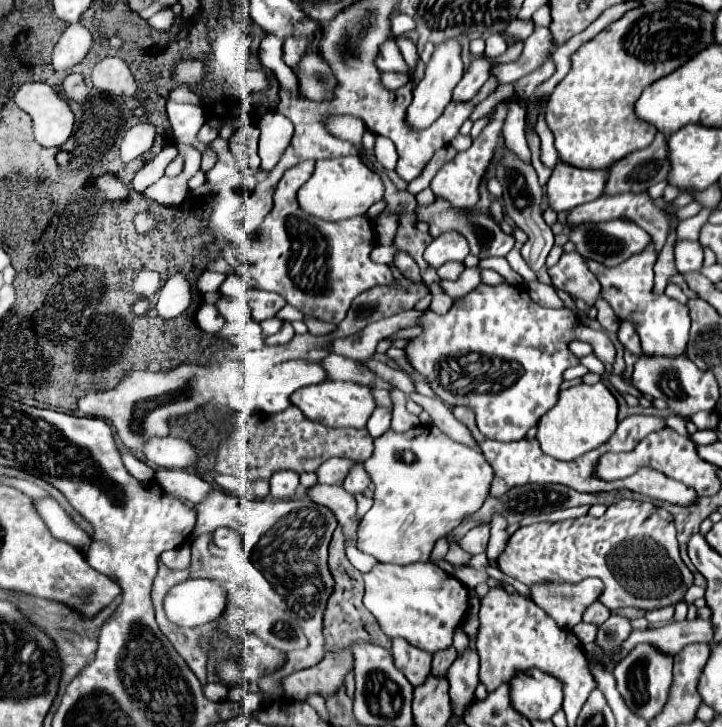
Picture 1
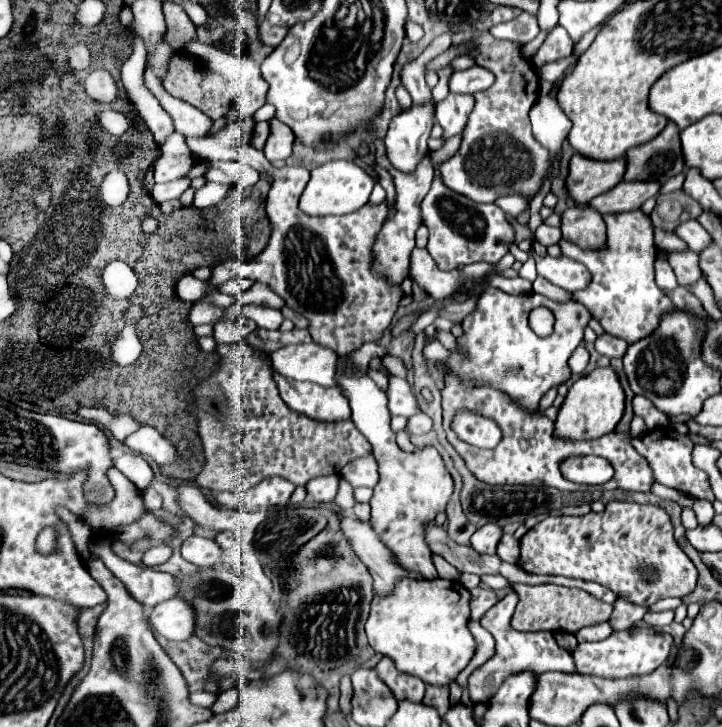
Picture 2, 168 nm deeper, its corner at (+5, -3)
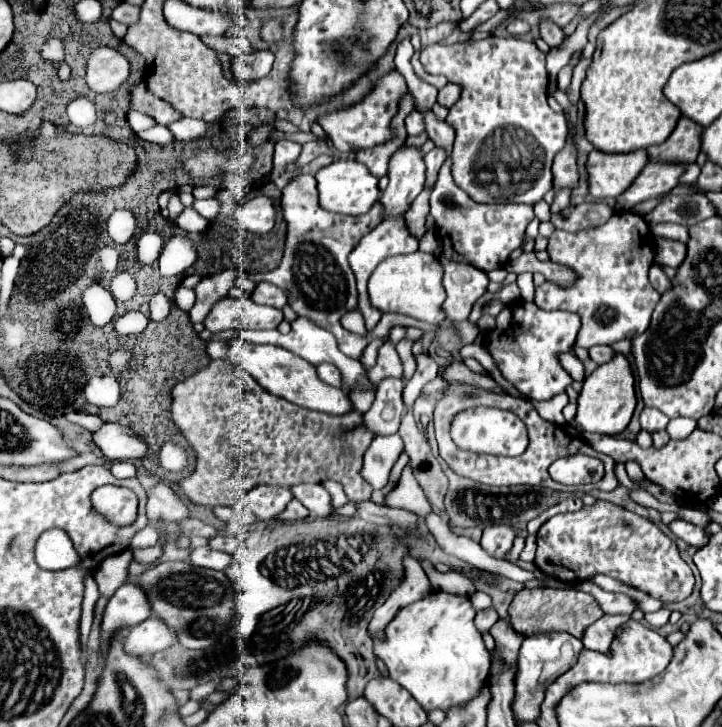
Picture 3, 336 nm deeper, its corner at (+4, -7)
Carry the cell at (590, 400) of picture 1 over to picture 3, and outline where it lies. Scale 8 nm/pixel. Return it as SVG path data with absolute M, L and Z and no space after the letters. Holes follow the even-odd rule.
M617 352L609 362L597 366L591 376L585 378L583 390L577 398L577 416L575 420L581 424L585 432L599 432L599 434L621 434L635 410L637 396L635 396L635 376L631 364L625 354Z

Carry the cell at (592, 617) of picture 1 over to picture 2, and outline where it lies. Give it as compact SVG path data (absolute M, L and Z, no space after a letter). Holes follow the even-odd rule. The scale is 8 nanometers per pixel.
M518 584L514 586L514 590L520 596L514 618L512 618L512 628L516 630L550 630L550 632L564 630L574 634L584 626L606 622L612 614L612 604L596 600L594 596L582 592L580 588L562 588L554 584L546 584L546 586Z

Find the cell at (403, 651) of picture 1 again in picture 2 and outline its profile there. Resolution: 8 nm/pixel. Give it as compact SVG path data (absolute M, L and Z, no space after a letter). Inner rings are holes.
M384 656L378 662L376 670L378 670L378 676L382 676L382 680L390 686L396 700L422 702L422 698L424 698L424 682L418 676L410 676L406 672L400 672L396 668L396 664L388 656Z

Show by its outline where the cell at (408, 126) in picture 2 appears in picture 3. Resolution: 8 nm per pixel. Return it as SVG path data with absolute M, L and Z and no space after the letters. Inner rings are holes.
M399 148L389 164L389 186L379 198L383 218L403 216L425 184L423 154L417 148Z

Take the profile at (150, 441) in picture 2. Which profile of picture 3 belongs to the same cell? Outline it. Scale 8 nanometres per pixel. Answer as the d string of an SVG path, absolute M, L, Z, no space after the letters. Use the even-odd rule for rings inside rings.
M105 422L93 432L93 442L109 460L137 460L147 454L147 444L131 428Z

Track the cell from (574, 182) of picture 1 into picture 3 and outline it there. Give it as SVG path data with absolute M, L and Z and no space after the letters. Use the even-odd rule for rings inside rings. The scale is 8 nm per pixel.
M593 150L587 160L589 194L595 198L617 198L633 184L637 174L647 166L647 150L627 154L607 154Z

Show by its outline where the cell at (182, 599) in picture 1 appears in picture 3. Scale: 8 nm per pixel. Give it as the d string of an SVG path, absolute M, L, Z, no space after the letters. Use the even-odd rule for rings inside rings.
M151 616L149 620L131 628L123 640L123 650L131 656L143 658L161 652L163 648L175 644L175 634L161 620Z

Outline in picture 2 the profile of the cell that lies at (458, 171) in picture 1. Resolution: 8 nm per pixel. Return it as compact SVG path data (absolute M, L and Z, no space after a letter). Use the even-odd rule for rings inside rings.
M490 34L472 38L476 50L470 52L476 64L490 68L496 82L478 94L476 104L464 128L460 150L442 164L442 182L446 188L460 192L474 202L494 202L504 194L536 194L540 180L548 168L548 150L536 142L530 130L528 112L538 98L538 76L530 68L530 62L522 56L522 46L508 40L496 40ZM472 154L472 170L470 170Z

